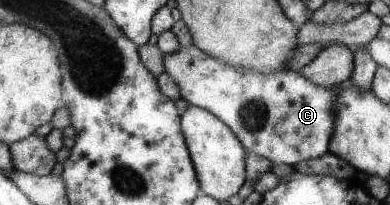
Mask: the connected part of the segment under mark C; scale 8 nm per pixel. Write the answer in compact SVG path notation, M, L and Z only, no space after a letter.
M194 44L188 47L179 45L176 51L163 54L163 66L164 72L177 84L180 98L187 101L188 105L204 108L223 120L238 137L246 153L259 155L272 164L284 163L291 166L296 162L323 157L330 152L336 105L339 91L342 90L340 85L332 88L317 86L304 78L300 71L292 69L268 72L234 67L200 51Z

